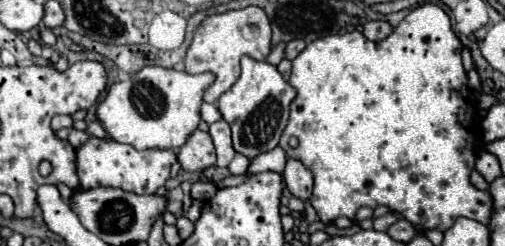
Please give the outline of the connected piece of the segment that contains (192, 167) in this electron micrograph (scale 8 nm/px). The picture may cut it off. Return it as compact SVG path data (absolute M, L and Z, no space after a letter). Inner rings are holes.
M192 132L184 146L178 150L178 162L186 172L200 172L204 168L214 166L216 154L212 148L212 138L208 132Z

